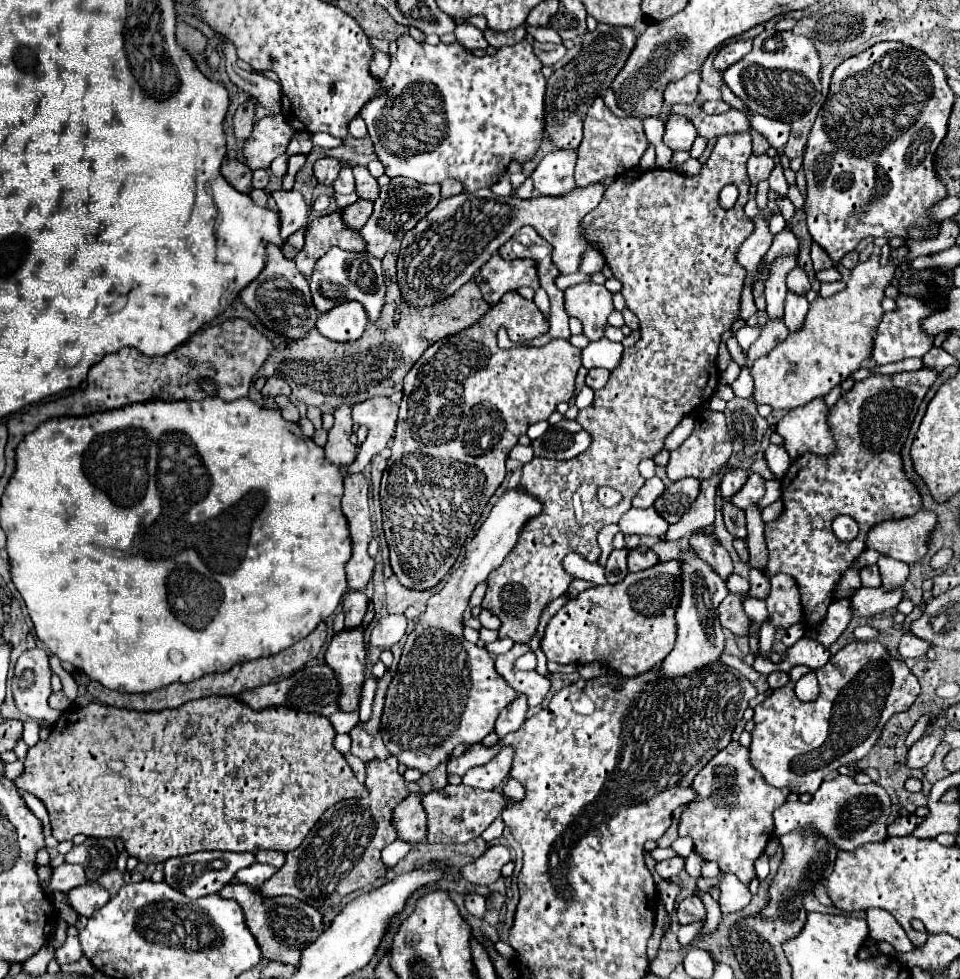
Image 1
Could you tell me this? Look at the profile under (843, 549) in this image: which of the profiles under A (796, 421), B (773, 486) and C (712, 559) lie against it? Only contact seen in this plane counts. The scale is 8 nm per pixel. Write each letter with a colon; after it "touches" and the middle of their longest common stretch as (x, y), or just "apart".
A: touches (832, 439)
B: touches (780, 489)
C: apart

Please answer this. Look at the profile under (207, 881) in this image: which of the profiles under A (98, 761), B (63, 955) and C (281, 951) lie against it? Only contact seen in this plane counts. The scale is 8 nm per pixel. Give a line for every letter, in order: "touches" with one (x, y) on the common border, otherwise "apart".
A: touches (211, 850)
B: apart
C: touches (226, 884)

